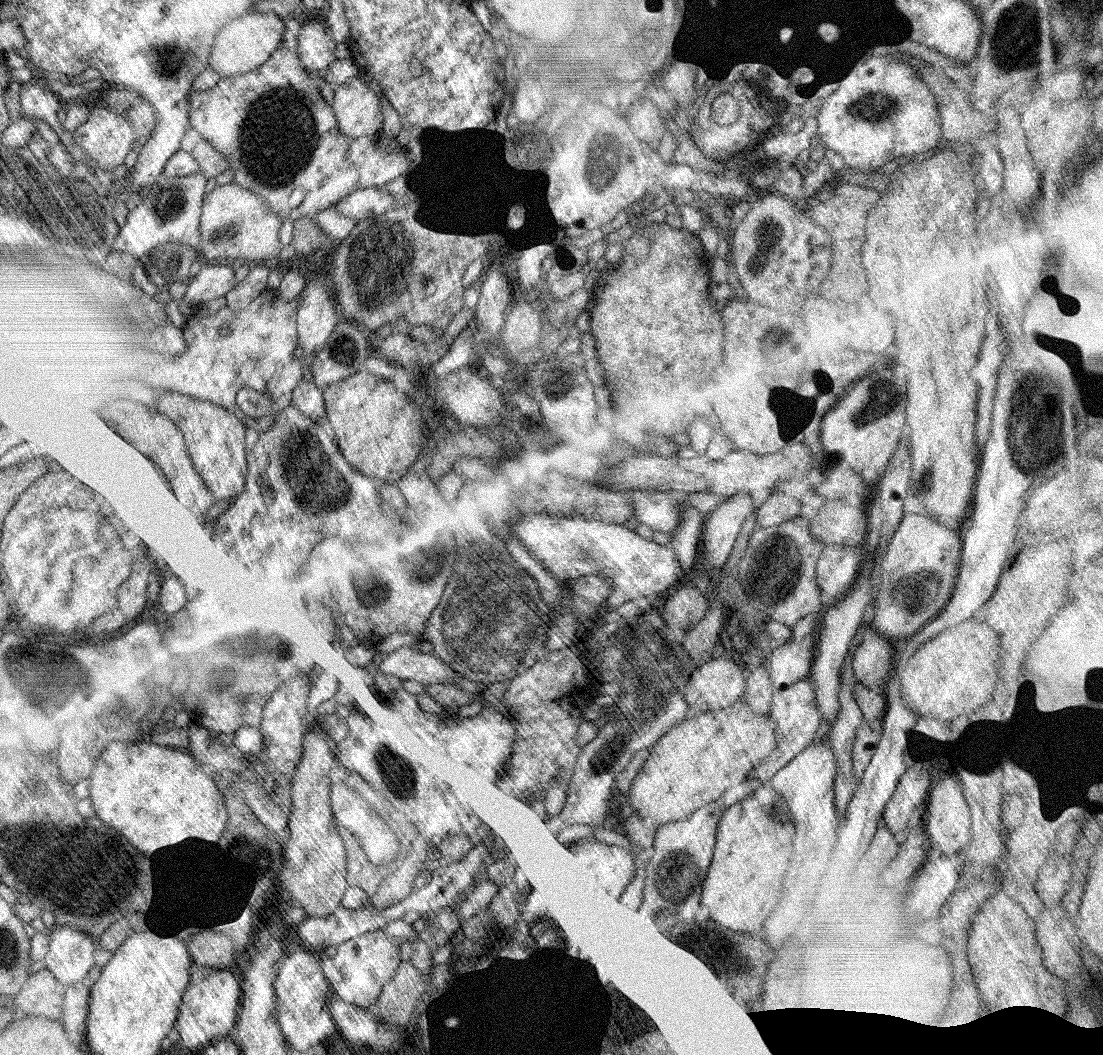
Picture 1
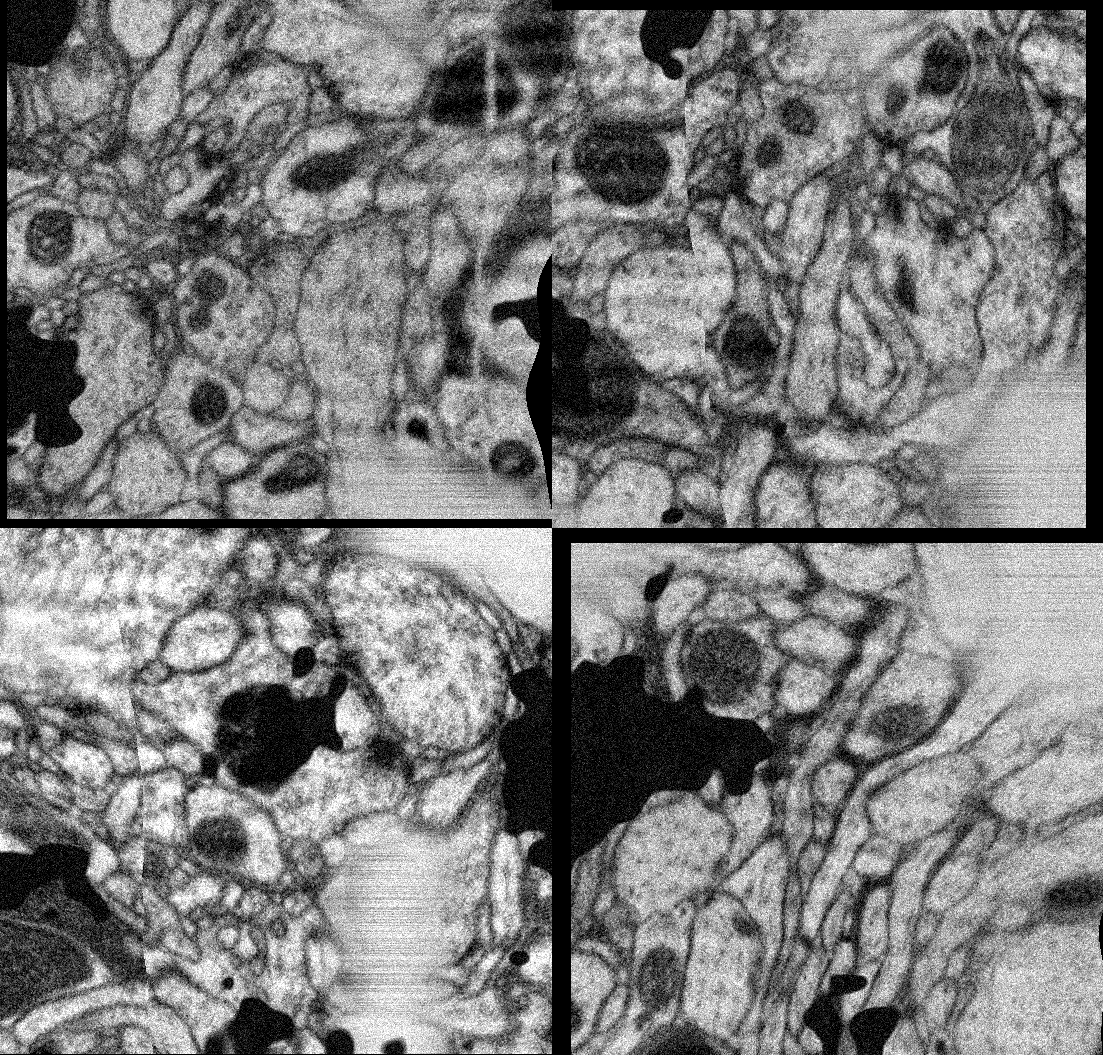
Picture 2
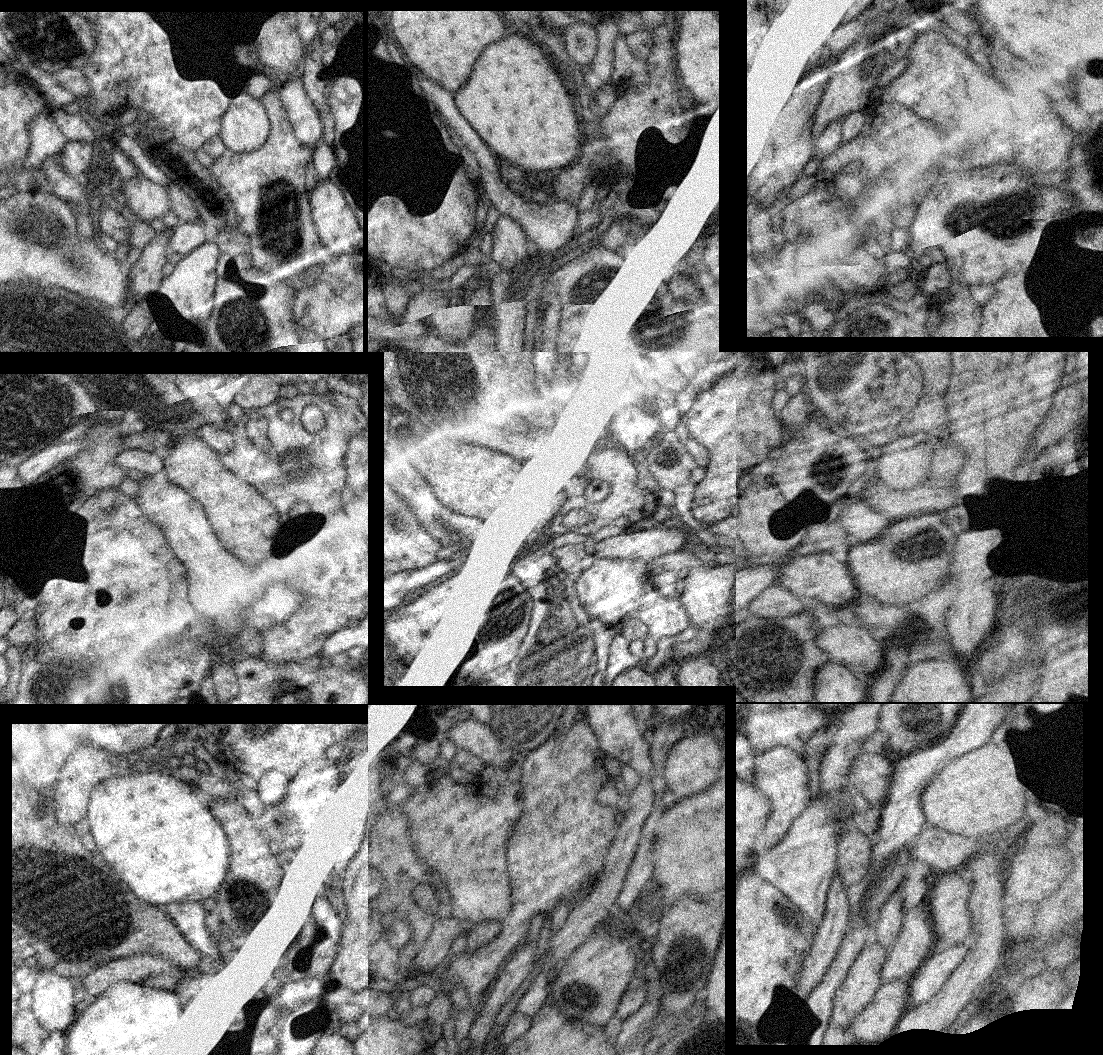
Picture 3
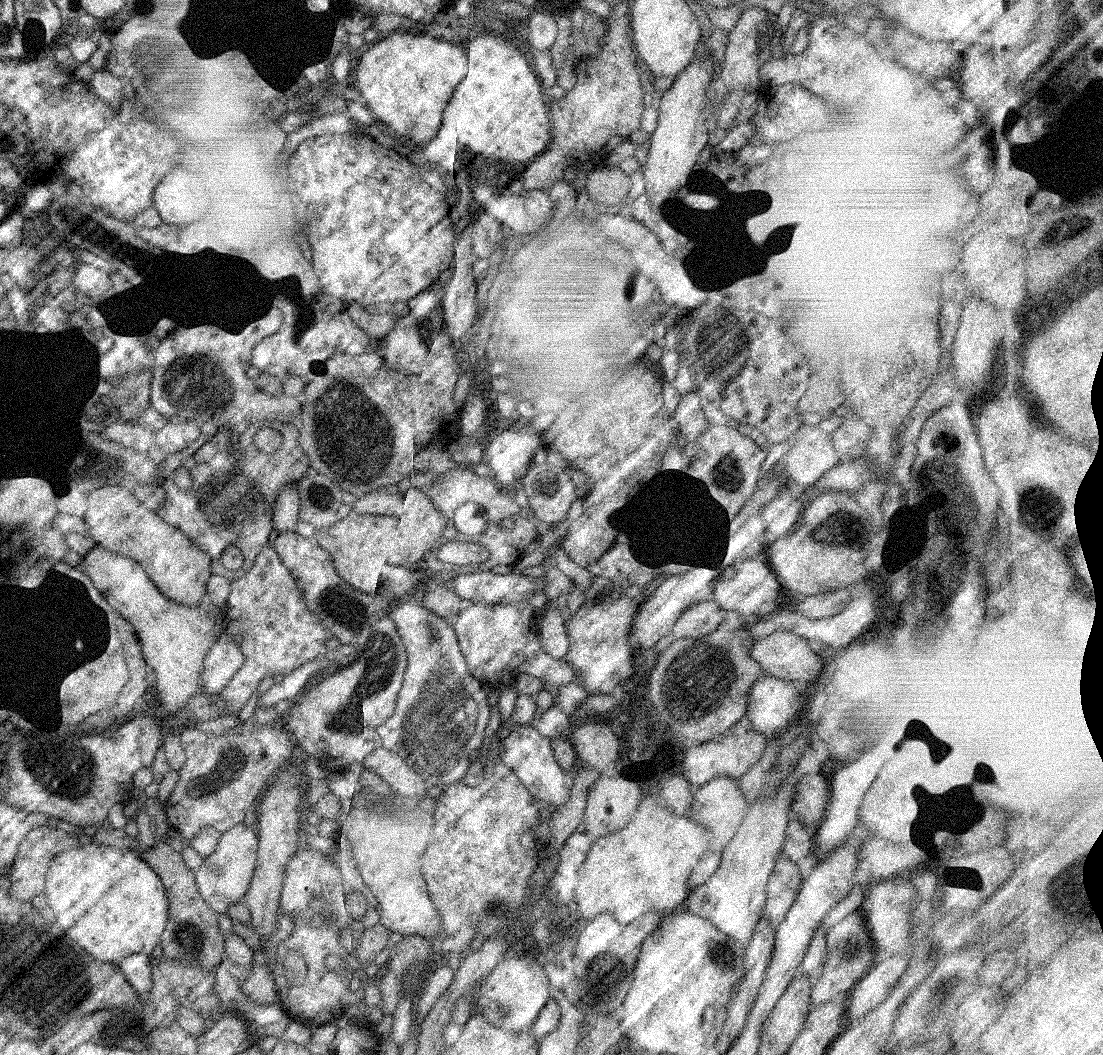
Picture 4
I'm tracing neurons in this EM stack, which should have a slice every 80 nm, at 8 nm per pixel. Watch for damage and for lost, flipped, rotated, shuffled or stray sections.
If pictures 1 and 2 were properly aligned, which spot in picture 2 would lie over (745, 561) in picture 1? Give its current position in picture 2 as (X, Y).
(684, 651)

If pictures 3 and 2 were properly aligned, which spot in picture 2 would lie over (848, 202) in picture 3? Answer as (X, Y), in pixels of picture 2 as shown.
(219, 152)

